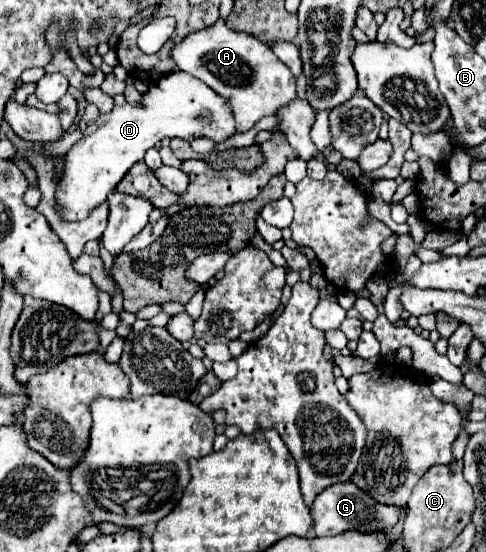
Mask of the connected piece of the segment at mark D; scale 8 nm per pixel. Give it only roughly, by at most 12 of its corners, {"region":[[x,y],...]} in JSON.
{"region":[[173,71],[87,123],[57,183],[85,219],[163,137],[223,143],[233,111]]}

